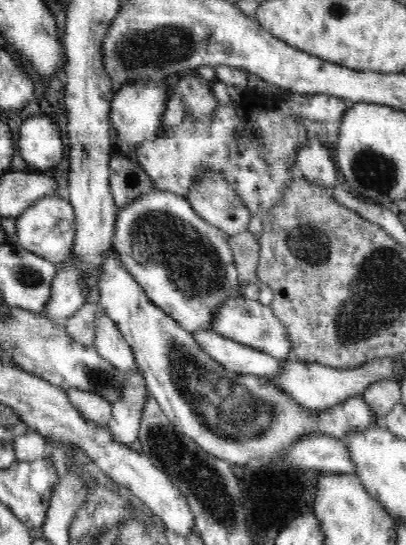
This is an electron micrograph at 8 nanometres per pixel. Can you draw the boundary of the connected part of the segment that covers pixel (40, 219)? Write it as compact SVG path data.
M60 191L33 202L16 218L16 245L45 258L60 263L70 256L75 237L75 216L71 202Z

